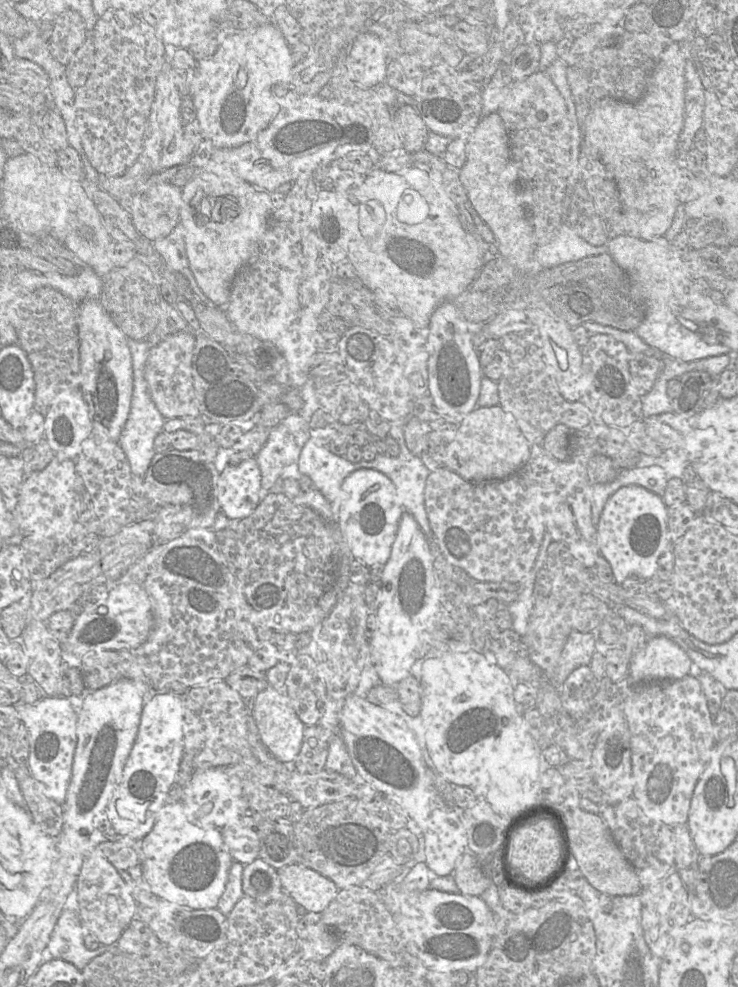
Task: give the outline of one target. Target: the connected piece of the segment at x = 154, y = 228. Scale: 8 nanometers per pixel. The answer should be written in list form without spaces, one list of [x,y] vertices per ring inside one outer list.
[[[152,173],[132,195],[130,216],[138,233],[149,241],[168,235],[178,224],[182,205],[182,188]]]

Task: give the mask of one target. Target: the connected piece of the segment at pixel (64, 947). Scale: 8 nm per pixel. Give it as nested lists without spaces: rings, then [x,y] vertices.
[[[64,908],[46,947],[46,957],[62,959],[82,971],[95,957],[115,946],[100,945],[95,951],[88,950],[83,941],[85,929],[75,909]]]

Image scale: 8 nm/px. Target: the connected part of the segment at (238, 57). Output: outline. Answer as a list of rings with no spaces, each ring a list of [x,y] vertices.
[[[273,22],[254,30],[225,34],[220,39],[217,50],[208,59],[197,63],[192,84],[191,99],[197,112],[202,138],[219,148],[233,148],[254,140],[278,114],[281,99],[272,90],[276,86],[292,84],[293,66],[291,46]]]

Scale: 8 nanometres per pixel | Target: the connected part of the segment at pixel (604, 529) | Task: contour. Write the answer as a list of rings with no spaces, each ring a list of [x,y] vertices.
[[[640,485],[621,487],[610,496],[596,530],[599,554],[610,564],[615,583],[619,585],[630,576],[654,578],[658,559],[672,544],[668,531],[668,507],[664,498]]]

